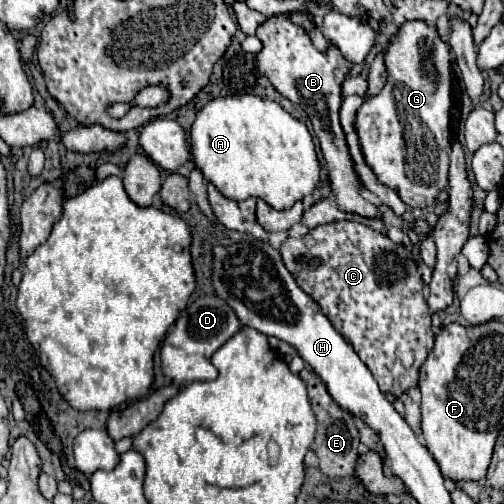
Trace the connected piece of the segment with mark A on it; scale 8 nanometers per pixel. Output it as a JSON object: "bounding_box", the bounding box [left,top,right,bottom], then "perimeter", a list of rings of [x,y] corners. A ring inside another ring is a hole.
{"bounding_box":[191,94,321,210],"perimeter":[[[251,94],[245,96],[227,96],[211,100],[195,118],[191,126],[191,148],[193,162],[211,180],[217,190],[231,200],[245,200],[249,196],[265,200],[275,210],[287,210],[295,202],[313,194],[319,186],[321,166],[317,160],[317,150],[313,144],[313,136],[307,126],[295,120],[289,112],[285,112],[277,102],[257,98]]]}

